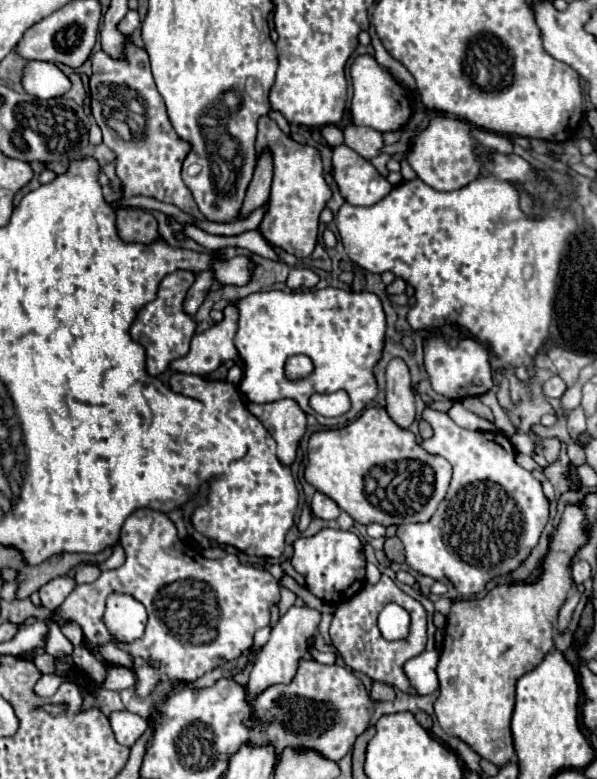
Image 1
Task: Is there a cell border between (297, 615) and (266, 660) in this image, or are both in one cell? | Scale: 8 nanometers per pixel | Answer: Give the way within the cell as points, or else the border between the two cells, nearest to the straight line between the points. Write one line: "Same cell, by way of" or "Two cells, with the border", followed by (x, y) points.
Same cell, by way of (284, 639), (272, 649)

